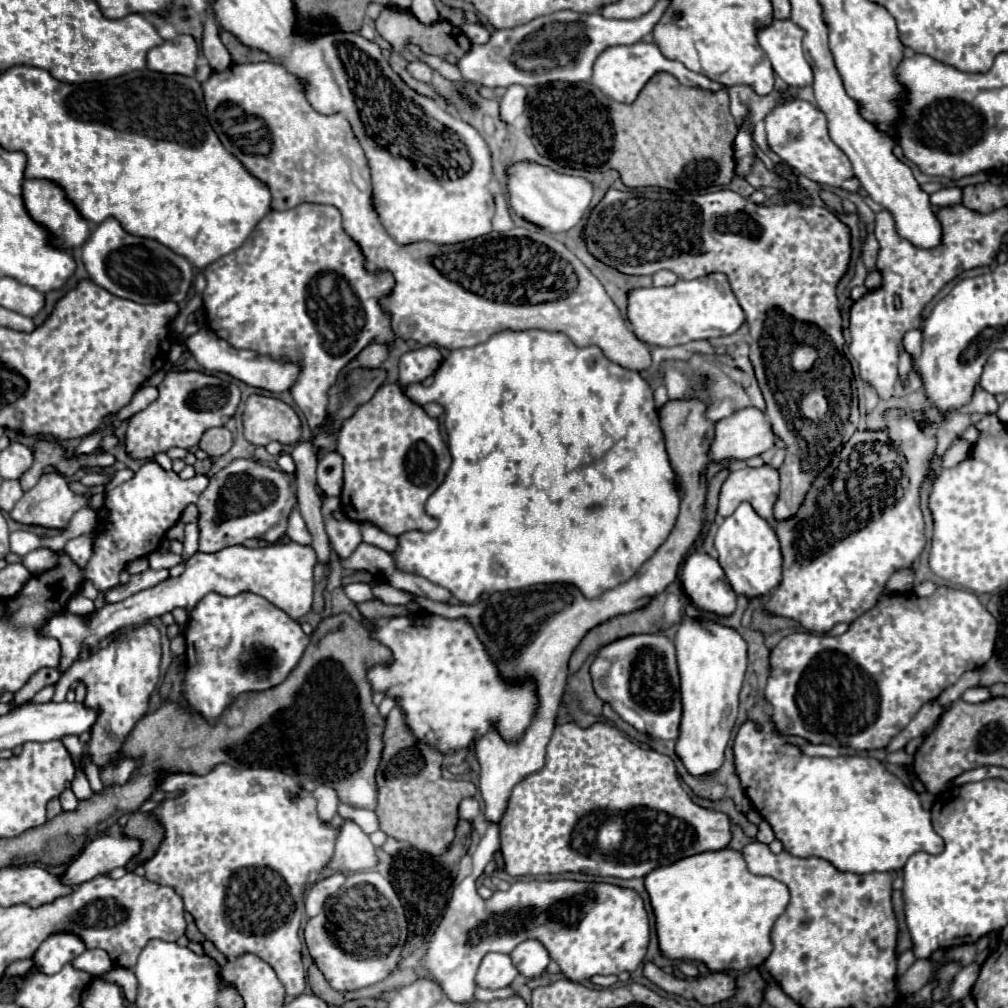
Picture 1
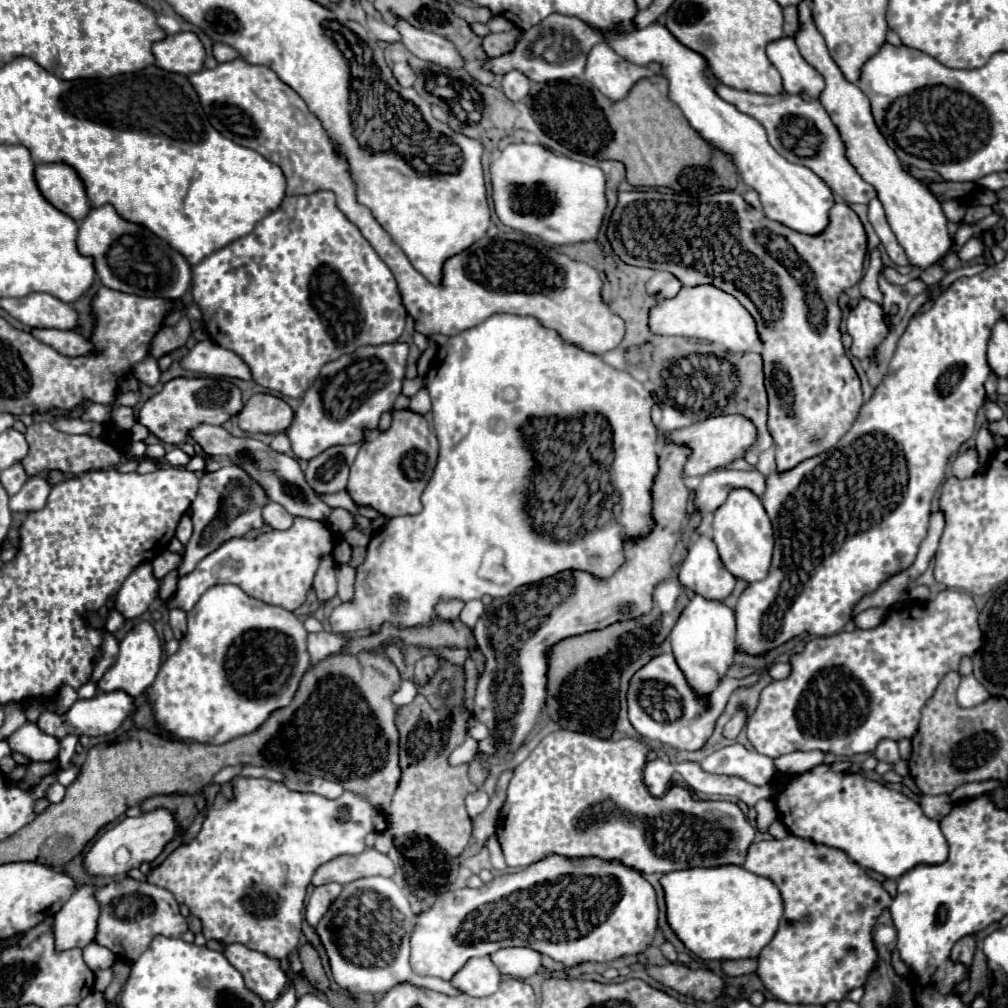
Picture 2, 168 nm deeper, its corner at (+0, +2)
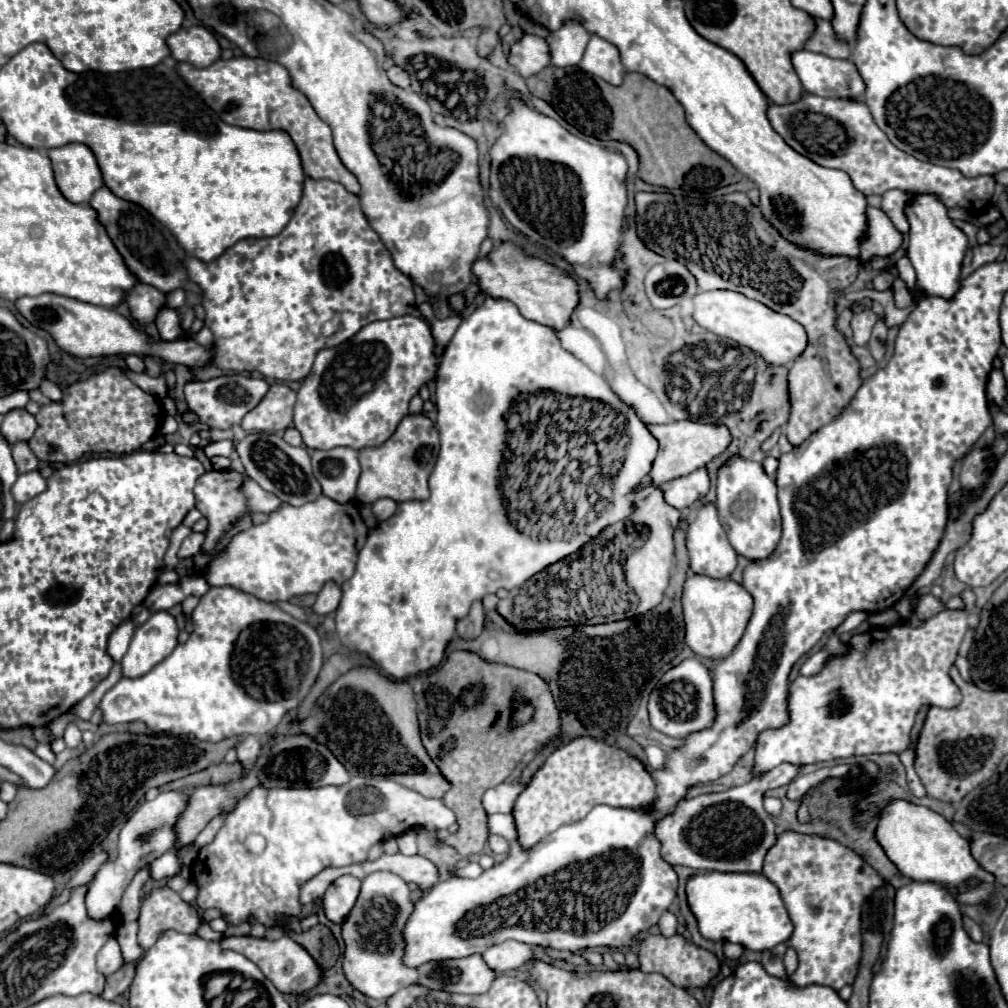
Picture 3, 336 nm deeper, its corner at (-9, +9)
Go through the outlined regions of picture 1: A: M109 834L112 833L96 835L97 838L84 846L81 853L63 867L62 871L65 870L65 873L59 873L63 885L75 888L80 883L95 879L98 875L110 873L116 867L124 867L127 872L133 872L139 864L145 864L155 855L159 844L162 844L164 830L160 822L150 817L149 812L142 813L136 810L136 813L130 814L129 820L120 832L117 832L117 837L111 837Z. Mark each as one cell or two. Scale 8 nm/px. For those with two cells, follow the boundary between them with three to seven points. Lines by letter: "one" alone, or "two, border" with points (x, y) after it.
A: two, border (120, 831), (124, 836), (135, 837), (141, 843), (139, 850), (124, 866)

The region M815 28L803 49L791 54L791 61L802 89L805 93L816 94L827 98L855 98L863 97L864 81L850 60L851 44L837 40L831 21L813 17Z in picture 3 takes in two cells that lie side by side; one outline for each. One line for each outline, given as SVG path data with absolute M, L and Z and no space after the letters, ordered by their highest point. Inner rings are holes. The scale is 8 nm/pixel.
M813 17L813 19L815 28L810 38L804 43L803 50L826 55L829 58L849 59L852 46L837 40L831 21L818 17Z
M796 50L791 61L805 93L827 98L863 97L864 81L849 59L829 58L808 50Z

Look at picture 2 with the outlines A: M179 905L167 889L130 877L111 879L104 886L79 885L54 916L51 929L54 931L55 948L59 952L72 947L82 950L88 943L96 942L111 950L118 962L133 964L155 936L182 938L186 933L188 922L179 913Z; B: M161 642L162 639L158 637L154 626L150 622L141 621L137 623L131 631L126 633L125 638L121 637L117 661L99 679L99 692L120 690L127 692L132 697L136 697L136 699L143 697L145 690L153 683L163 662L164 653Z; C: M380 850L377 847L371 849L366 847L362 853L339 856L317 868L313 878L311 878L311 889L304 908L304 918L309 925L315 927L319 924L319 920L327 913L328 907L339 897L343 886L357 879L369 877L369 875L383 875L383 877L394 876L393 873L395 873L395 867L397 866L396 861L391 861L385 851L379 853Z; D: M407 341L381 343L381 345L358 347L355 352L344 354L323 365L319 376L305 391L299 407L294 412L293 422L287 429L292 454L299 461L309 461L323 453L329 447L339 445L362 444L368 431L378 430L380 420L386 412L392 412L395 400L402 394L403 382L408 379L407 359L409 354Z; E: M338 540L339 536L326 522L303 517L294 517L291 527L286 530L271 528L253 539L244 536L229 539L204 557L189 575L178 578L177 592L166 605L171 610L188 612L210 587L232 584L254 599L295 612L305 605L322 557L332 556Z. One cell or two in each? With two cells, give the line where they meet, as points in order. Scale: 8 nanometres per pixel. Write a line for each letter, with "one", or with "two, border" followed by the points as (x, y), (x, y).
A: two, border (98, 886), (95, 891), (95, 897), (99, 903), (95, 941)
B: one
C: two, border (342, 886), (338, 882), (332, 881), (311, 888)
D: one
E: one

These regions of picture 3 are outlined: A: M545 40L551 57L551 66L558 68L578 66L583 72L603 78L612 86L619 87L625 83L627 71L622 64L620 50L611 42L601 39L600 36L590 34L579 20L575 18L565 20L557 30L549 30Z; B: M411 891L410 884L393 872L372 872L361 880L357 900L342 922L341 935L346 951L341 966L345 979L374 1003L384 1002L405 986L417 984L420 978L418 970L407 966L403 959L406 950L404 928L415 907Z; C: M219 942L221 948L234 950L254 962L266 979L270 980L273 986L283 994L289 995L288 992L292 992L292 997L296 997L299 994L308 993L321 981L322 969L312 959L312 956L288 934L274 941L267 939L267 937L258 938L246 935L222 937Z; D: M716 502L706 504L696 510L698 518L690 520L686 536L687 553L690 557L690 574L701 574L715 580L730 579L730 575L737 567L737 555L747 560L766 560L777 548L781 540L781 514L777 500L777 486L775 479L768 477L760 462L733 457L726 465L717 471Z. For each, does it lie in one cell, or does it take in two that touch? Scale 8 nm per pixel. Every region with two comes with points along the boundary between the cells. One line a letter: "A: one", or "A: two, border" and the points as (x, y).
A: two, border (591, 34), (584, 50), (578, 65)
B: one
C: one
D: two, border (715, 503), (719, 522), (729, 544), (737, 554)

